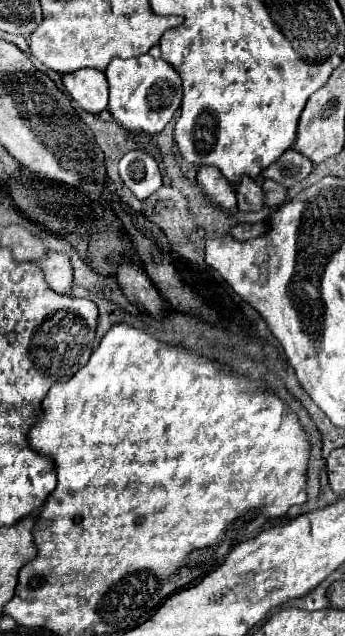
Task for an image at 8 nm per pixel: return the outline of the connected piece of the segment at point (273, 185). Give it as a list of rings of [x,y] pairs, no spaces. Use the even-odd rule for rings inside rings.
[[[266,179],[266,181],[262,183],[262,189],[264,189],[264,205],[266,205],[266,207],[276,209],[278,205],[284,203],[284,199],[286,199],[286,189],[284,189],[282,185],[278,185],[276,181]]]

